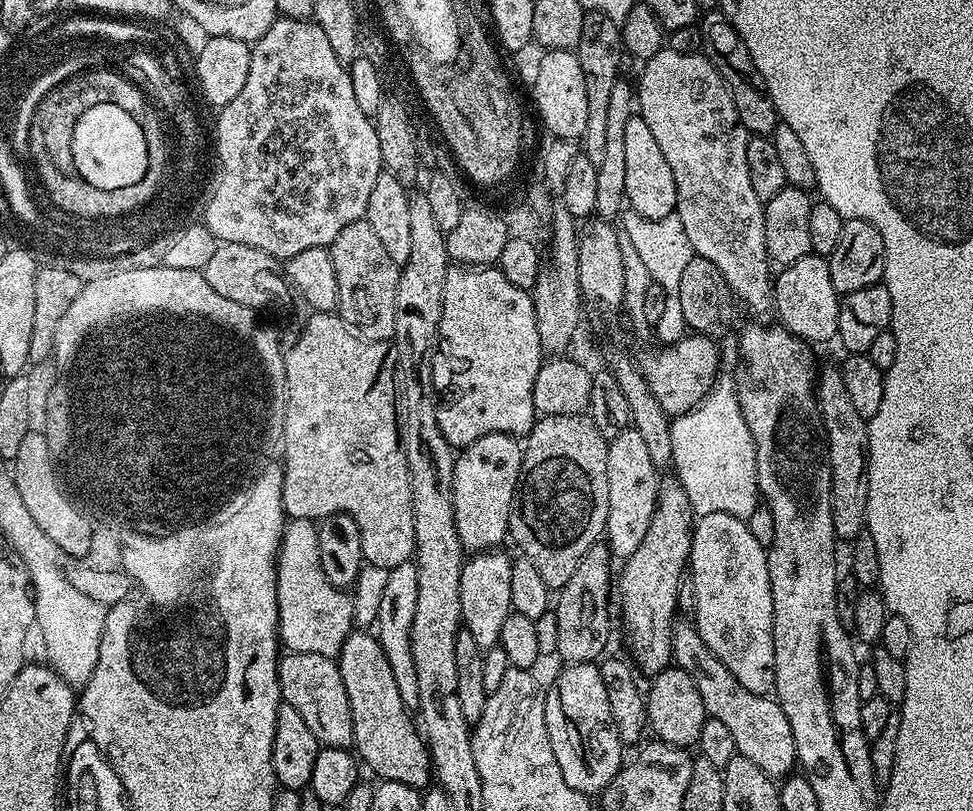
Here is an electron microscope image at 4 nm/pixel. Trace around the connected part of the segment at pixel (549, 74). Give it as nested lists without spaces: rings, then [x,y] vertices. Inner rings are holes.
[[[548,50],[536,64],[536,77],[532,80],[532,96],[540,111],[540,120],[549,132],[549,137],[558,140],[579,141],[586,130],[588,117],[588,85],[586,72],[580,68],[581,59],[572,50]]]

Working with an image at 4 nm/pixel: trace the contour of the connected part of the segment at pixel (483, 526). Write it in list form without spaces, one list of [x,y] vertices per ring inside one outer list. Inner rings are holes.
[[[490,433],[469,443],[469,448],[455,459],[450,474],[450,495],[454,510],[454,526],[464,516],[464,533],[473,534],[462,544],[463,551],[475,554],[495,549],[508,536],[508,519],[514,507],[516,479],[522,471],[522,444],[517,437]]]

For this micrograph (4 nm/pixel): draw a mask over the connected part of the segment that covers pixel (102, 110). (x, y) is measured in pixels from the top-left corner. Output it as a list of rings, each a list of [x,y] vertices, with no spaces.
[[[96,107],[84,115],[84,120],[76,124],[76,162],[81,162],[81,171],[92,184],[104,188],[119,187],[122,183],[136,180],[137,176],[144,171],[144,141],[141,140],[140,132],[133,125],[132,120],[125,118],[124,112],[120,113],[116,107]]]

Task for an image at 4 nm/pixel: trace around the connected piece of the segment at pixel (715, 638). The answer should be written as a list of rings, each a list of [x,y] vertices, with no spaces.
[[[725,512],[697,515],[692,526],[692,548],[688,551],[687,567],[696,564],[690,583],[696,587],[696,618],[694,625],[704,644],[720,659],[733,675],[735,683],[756,697],[767,697],[773,691],[772,670],[776,662],[776,642],[772,638],[774,627],[774,587],[768,577],[770,556],[756,541],[745,521]]]

